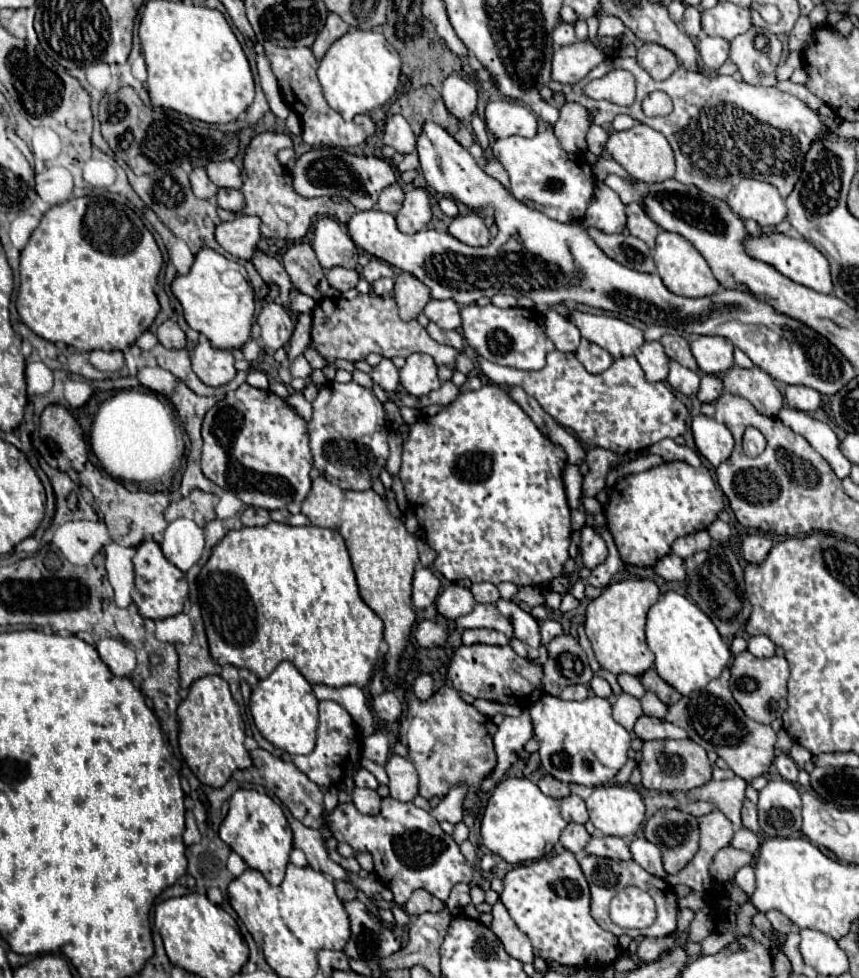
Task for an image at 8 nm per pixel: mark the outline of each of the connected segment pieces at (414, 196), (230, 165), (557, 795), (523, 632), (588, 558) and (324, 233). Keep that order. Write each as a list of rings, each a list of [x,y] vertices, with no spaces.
[[[413,189],[405,193],[405,201],[401,211],[395,215],[397,227],[403,233],[417,233],[427,227],[431,221],[431,205],[427,193],[423,189]]]
[[[217,161],[207,165],[207,175],[209,179],[219,187],[219,189],[241,189],[243,179],[241,171],[233,161]]]
[[[545,775],[543,779],[539,779],[537,785],[539,785],[539,789],[541,789],[545,795],[549,795],[549,797],[553,797],[553,799],[563,799],[563,797],[569,795],[569,785],[557,781],[557,779],[551,777],[551,775]]]
[[[499,599],[497,601],[497,609],[507,615],[509,623],[513,625],[513,637],[531,645],[531,647],[539,647],[541,645],[541,633],[539,633],[539,623],[537,619],[533,619],[529,613],[525,613],[519,605],[515,605],[513,601],[507,599]]]
[[[583,527],[581,531],[581,547],[579,547],[583,565],[587,569],[595,569],[607,559],[607,545],[605,541],[597,535],[593,527]]]
[[[321,217],[315,225],[313,249],[323,269],[335,265],[355,269],[357,267],[357,247],[351,237],[341,229],[341,225],[331,217]]]

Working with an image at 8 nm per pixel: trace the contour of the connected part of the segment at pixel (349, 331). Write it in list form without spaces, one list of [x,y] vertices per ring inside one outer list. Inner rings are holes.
[[[375,293],[357,295],[355,299],[321,299],[319,313],[313,313],[313,329],[311,339],[315,349],[327,359],[347,359],[361,361],[369,353],[379,353],[381,357],[409,357],[411,353],[427,353],[435,359],[437,365],[447,365],[455,371],[455,359],[459,351],[449,345],[441,345],[433,341],[427,331],[413,319],[401,321],[397,313],[397,303],[393,297],[379,297]]]

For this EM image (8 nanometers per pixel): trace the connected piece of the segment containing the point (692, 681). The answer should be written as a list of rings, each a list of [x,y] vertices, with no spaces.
[[[667,591],[647,613],[647,645],[655,655],[657,673],[681,695],[703,689],[707,681],[721,675],[731,661],[731,649],[719,635],[715,623],[685,595]]]

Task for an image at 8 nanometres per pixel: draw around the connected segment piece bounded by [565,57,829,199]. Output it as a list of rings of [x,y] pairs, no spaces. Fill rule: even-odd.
[[[623,57],[623,69],[631,71],[637,79],[635,105],[619,107],[609,101],[595,101],[585,97],[583,87],[591,79],[607,75],[611,69],[613,69],[611,59],[599,63],[583,81],[573,85],[571,93],[565,95],[565,101],[583,105],[591,115],[591,123],[603,127],[605,131],[613,129],[611,123],[615,115],[627,113],[639,123],[645,123],[655,131],[663,133],[675,151],[677,159],[675,179],[685,185],[693,183],[695,187],[719,199],[725,199],[741,177],[771,183],[779,189],[781,197],[787,199],[795,183],[799,181],[809,147],[829,133],[829,125],[825,125],[815,111],[811,111],[797,97],[783,93],[775,87],[757,87],[743,81],[739,83],[731,75],[719,75],[711,79],[705,77],[703,73],[687,73],[683,67],[679,67],[669,79],[655,81],[631,57]],[[651,91],[665,91],[673,99],[675,109],[671,115],[645,117],[641,101]]]

